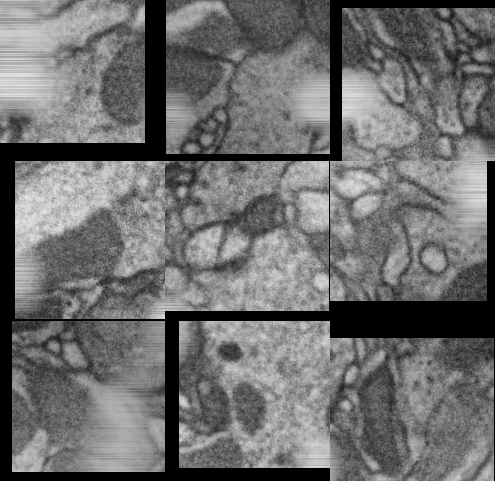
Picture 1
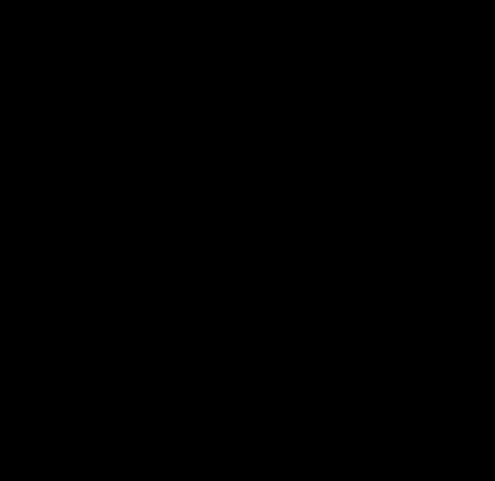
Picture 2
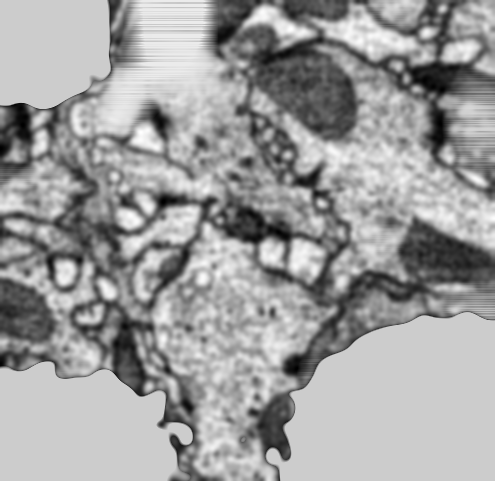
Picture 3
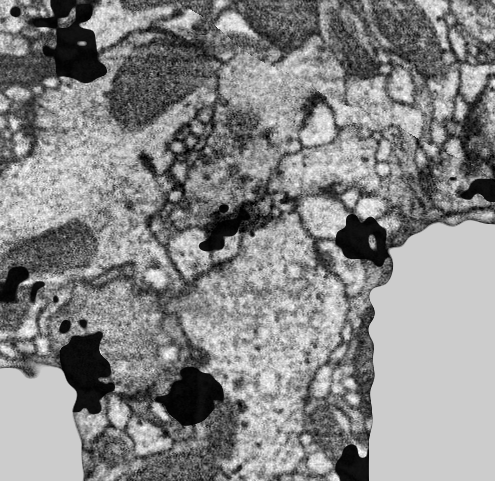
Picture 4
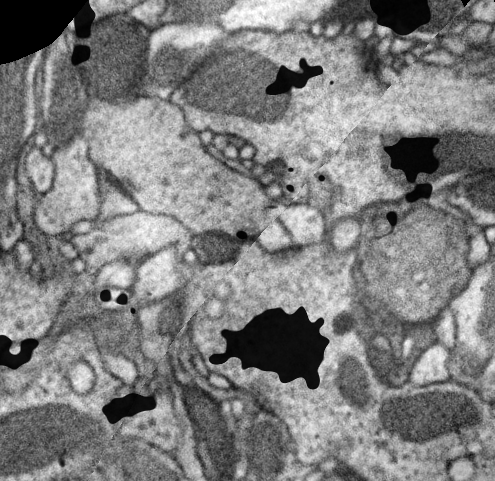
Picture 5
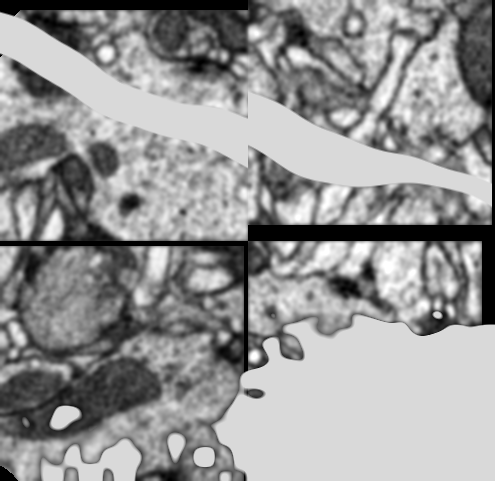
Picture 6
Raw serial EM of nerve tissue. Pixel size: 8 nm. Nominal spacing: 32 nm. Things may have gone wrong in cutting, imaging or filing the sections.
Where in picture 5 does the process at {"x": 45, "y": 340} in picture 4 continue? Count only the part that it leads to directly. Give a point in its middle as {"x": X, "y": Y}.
{"x": 480, "y": 254}

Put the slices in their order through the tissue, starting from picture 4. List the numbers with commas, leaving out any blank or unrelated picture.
4, 3, 5, 1, 6

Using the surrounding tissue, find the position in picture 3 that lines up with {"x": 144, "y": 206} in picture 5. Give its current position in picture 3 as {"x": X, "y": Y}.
{"x": 172, "y": 154}

